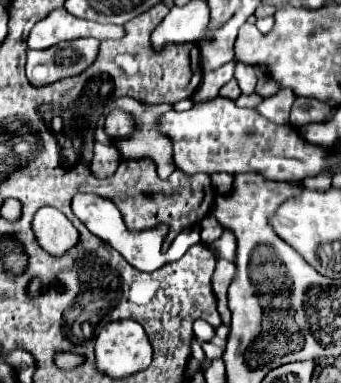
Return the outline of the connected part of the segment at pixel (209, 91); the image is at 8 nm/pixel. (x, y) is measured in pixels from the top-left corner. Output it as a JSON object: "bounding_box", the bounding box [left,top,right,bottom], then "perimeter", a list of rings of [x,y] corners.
{"bounding_box":[191,62,235,104],"perimeter":[[[229,62],[229,64],[221,66],[219,70],[205,74],[191,100],[193,100],[195,104],[199,104],[199,102],[209,102],[209,100],[217,98],[221,86],[227,84],[227,82],[233,78],[233,70],[235,70],[235,62]]]}

